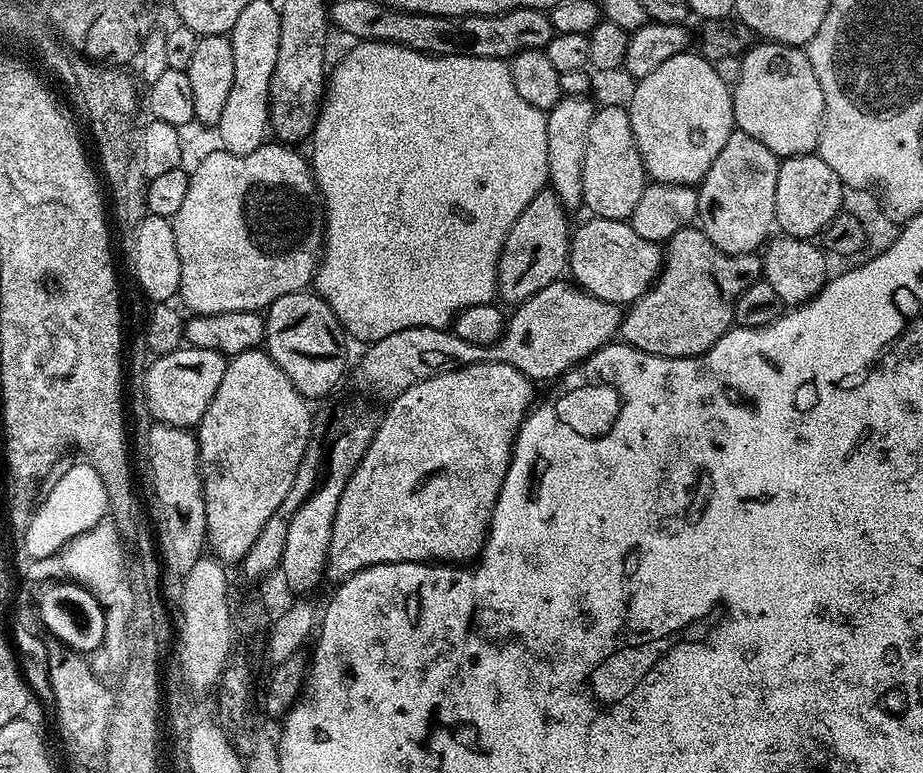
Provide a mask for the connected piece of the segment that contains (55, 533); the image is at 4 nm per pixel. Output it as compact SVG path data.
M92 464L69 465L52 488L39 501L26 531L22 535L25 555L34 559L49 559L68 540L92 529L108 513L106 488Z

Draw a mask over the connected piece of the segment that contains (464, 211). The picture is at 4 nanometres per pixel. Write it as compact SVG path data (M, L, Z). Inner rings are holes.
M361 40L351 45L353 48L341 58L336 64L336 69L331 69L330 75L326 80L326 95L322 101L317 117L316 126L312 130L310 145L312 144L312 156L310 163L312 172L316 176L316 185L320 188L320 195L324 202L324 255L320 262L320 268L316 271L314 288L318 295L323 298L334 310L334 314L343 324L345 333L356 340L371 342L386 338L386 334L398 334L398 330L410 330L411 328L448 328L456 315L470 306L482 306L483 304L493 303L497 299L498 289L496 286L496 271L498 262L502 254L502 246L514 226L518 222L518 214L530 206L530 202L539 192L545 191L549 183L548 178L548 159L546 158L546 122L548 117L545 112L530 106L518 95L518 89L514 86L514 78L510 74L508 64L502 60L494 58L474 58L473 56L434 56L427 52L419 52L413 48L407 48L401 44L391 44L385 40Z

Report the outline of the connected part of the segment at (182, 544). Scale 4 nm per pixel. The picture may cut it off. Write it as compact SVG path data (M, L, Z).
M159 422L151 425L153 428L148 432L148 468L152 471L152 492L156 495L156 520L160 523L160 540L158 536L158 548L168 559L168 564L177 574L183 574L190 570L190 566L194 566L194 562L198 562L200 556L205 555L206 545L208 542L208 527L206 526L206 502L204 501L204 491L202 490L202 478L200 477L200 443L196 440L195 431L179 428L178 426L170 426Z

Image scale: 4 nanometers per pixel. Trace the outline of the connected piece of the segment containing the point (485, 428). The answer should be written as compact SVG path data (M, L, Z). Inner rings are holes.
M483 360L481 364L471 364L458 370L450 370L446 374L438 374L434 378L426 378L414 386L410 386L400 396L391 401L388 413L375 425L372 441L350 482L346 482L346 490L342 490L342 498L338 502L338 510L334 514L332 533L330 534L330 550L328 551L327 579L335 582L343 581L360 572L363 568L373 568L379 564L400 564L404 560L412 560L416 564L425 562L472 562L479 557L485 540L488 538L488 525L492 523L492 508L496 505L498 494L502 490L502 482L506 478L506 470L510 466L512 447L524 417L528 415L537 399L533 381L526 374L514 370L514 366L506 366L502 362Z

